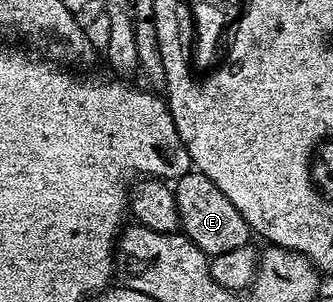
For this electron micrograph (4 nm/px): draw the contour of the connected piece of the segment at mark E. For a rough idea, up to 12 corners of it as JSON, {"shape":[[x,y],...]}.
{"shape":[[198,169],[175,179],[180,230],[206,255],[249,245],[242,212]]}

